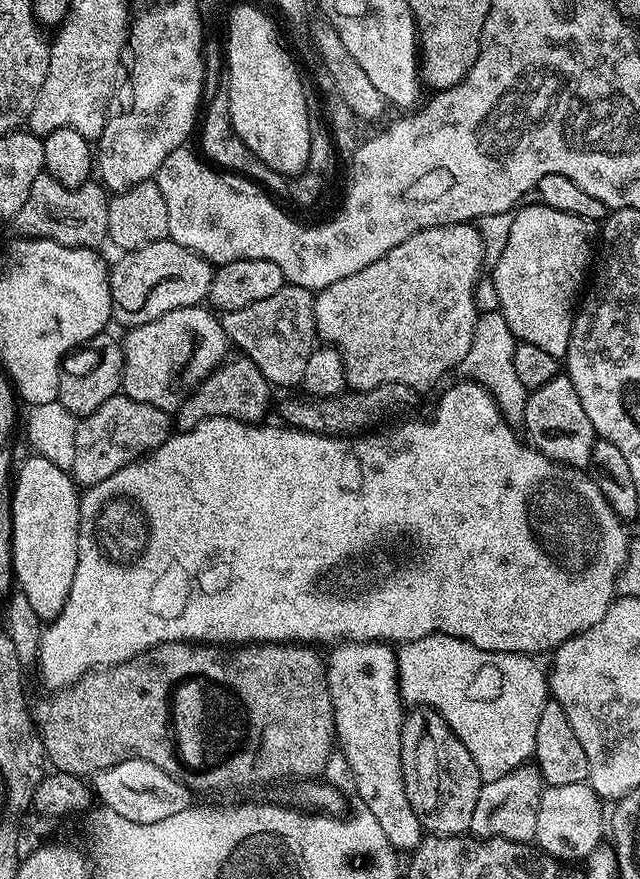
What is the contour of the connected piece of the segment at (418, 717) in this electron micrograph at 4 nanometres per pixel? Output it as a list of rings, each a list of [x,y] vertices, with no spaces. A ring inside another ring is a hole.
[[[416,706],[405,715],[402,726],[402,774],[406,782],[406,798],[410,798],[410,806],[414,806],[414,814],[418,814],[418,822],[424,827],[425,833],[459,836],[468,832],[482,783],[480,771],[474,758],[470,758],[470,750],[462,746],[454,730],[450,730],[448,723],[432,708]]]

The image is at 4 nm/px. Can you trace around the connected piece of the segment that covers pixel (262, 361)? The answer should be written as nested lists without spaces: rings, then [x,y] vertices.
[[[285,283],[282,286],[282,290],[277,290],[276,293],[270,294],[270,298],[262,298],[262,302],[254,302],[251,306],[242,306],[242,310],[230,310],[229,312],[223,313],[219,317],[220,324],[226,330],[226,334],[228,335],[229,341],[233,345],[236,344],[241,353],[243,355],[248,356],[254,362],[254,366],[258,366],[258,370],[262,370],[262,374],[268,380],[268,383],[273,386],[279,386],[281,384],[282,387],[288,388],[284,390],[292,390],[295,386],[303,385],[304,383],[304,375],[306,374],[306,362],[310,362],[310,354],[312,353],[312,349],[317,347],[318,337],[316,335],[316,323],[314,322],[314,294],[308,288],[303,288],[302,286],[294,286],[290,283]]]

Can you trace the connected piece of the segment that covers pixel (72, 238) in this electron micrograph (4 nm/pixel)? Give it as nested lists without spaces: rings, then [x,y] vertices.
[[[40,172],[38,178],[34,178],[34,186],[30,186],[30,198],[26,198],[22,210],[14,218],[14,224],[21,237],[29,240],[49,240],[58,242],[62,246],[74,246],[75,248],[94,248],[99,249],[100,243],[108,240],[108,223],[110,222],[110,210],[108,202],[109,193],[103,187],[81,186],[78,188],[67,188],[58,182],[48,172]]]

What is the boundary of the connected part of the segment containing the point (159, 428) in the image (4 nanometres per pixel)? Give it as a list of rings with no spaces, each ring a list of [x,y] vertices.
[[[123,394],[106,398],[106,402],[102,402],[102,406],[94,410],[94,414],[83,417],[76,425],[74,466],[70,475],[80,486],[106,482],[110,474],[118,474],[118,470],[133,464],[141,456],[154,452],[158,446],[162,446],[162,442],[166,442],[168,437],[173,435],[173,432],[173,417],[158,410],[158,406],[134,402]]]

